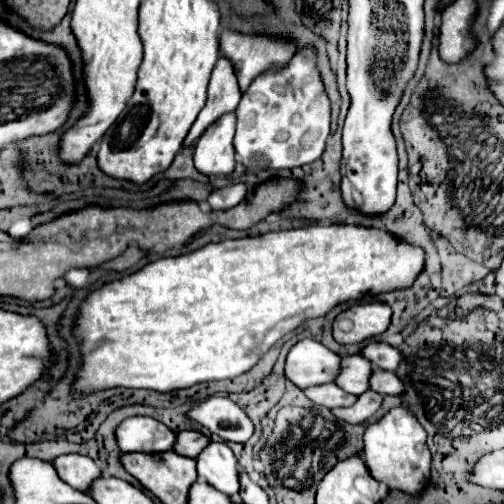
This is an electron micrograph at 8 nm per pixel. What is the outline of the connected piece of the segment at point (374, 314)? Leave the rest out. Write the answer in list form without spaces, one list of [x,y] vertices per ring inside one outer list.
[[[382,302],[354,304],[340,312],[332,324],[334,340],[338,344],[358,344],[366,338],[382,334],[390,324],[392,310]]]

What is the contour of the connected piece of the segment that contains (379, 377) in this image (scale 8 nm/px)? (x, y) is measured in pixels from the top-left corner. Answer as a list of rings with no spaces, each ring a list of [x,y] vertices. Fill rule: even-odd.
[[[376,368],[376,372],[372,374],[370,388],[372,388],[374,392],[380,392],[380,394],[392,394],[392,396],[402,396],[402,394],[406,392],[404,382],[402,382],[394,372],[380,370],[380,368]]]

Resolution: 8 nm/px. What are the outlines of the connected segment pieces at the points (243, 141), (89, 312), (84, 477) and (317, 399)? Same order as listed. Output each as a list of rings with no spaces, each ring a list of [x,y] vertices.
[[[306,46],[300,52],[296,52],[286,66],[274,66],[262,72],[260,76],[256,76],[254,82],[244,92],[236,108],[236,116],[238,116],[238,128],[234,136],[234,148],[246,170],[250,172],[284,170],[318,160],[330,136],[330,98],[326,94],[322,76],[318,72],[316,48]]]
[[[318,222],[310,224],[304,228],[292,228],[292,230],[282,230],[282,232],[268,232],[256,238],[240,238],[240,240],[224,240],[218,244],[206,244],[204,248],[176,256],[176,258],[160,258],[156,262],[146,264],[138,272],[124,276],[120,280],[114,280],[100,290],[92,292],[80,306],[80,318],[76,322],[76,336],[82,342],[84,350],[84,366],[82,372],[78,374],[74,382],[74,394],[84,394],[84,392],[96,392],[100,388],[114,388],[114,386],[124,386],[124,388],[150,388],[158,392],[170,392],[178,388],[190,388],[200,382],[210,382],[210,380],[232,380],[244,372],[250,372],[260,358],[284,336],[302,326],[304,322],[312,318],[326,316],[334,306],[344,304],[344,302],[354,302],[362,300],[366,294],[378,296],[394,290],[406,290],[414,284],[414,280],[420,276],[424,270],[424,248],[414,246],[396,234],[380,228],[366,228],[360,224],[336,224],[336,222]]]
[[[82,454],[58,456],[52,464],[58,476],[72,488],[78,488],[80,492],[88,492],[92,484],[102,476],[102,470],[98,468],[98,464],[92,458]]]
[[[332,382],[332,384],[316,386],[316,388],[306,388],[304,394],[306,394],[314,404],[320,404],[320,406],[326,406],[326,408],[352,406],[352,404],[358,400],[358,396],[344,392],[344,390],[342,390],[340,386],[336,386],[334,382]]]

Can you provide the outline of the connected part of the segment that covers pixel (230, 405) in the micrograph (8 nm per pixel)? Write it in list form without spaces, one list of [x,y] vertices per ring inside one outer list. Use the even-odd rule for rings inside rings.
[[[210,396],[188,416],[228,442],[246,442],[254,434],[254,424],[248,414],[228,398]]]

